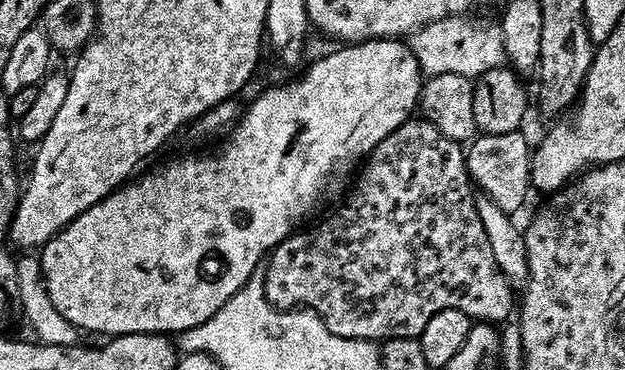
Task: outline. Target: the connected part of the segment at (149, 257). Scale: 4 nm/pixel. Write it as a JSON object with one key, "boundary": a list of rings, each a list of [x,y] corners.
{"boundary":[[[375,39],[346,43],[338,47],[335,53],[330,53],[327,57],[312,62],[311,65],[310,63],[311,61],[298,73],[303,72],[299,75],[298,81],[290,81],[287,85],[274,85],[271,89],[264,90],[247,109],[245,106],[244,112],[237,121],[233,122],[232,128],[229,130],[228,136],[230,138],[227,141],[219,140],[217,142],[219,145],[211,153],[182,153],[179,157],[170,157],[167,161],[152,166],[143,177],[135,176],[133,179],[127,180],[121,187],[109,193],[100,203],[88,207],[88,211],[84,211],[79,217],[72,219],[72,223],[65,225],[48,244],[41,246],[40,260],[42,277],[46,281],[46,290],[52,303],[56,303],[56,311],[60,311],[60,315],[64,315],[64,319],[68,319],[68,323],[78,326],[79,330],[85,332],[87,329],[90,333],[106,333],[102,335],[120,333],[177,335],[212,319],[212,315],[216,315],[216,311],[220,311],[220,307],[224,307],[224,303],[228,303],[228,299],[232,299],[232,295],[236,295],[236,291],[245,287],[251,275],[259,270],[270,250],[295,232],[301,226],[298,224],[305,217],[312,216],[321,201],[330,201],[333,197],[338,196],[341,198],[352,174],[359,168],[360,162],[369,157],[385,137],[392,135],[392,131],[396,131],[396,127],[411,120],[413,113],[410,112],[415,112],[418,97],[422,93],[424,77],[412,55],[409,44],[398,39]]]}

